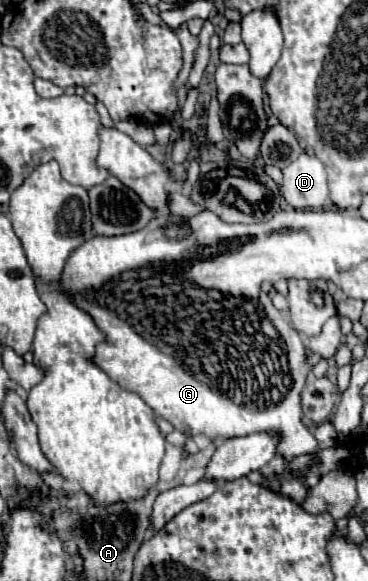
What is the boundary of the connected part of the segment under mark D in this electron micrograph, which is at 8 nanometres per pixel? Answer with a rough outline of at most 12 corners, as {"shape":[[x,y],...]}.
{"shape":[[302,152],[286,170],[282,196],[292,208],[328,204],[322,162]]}

